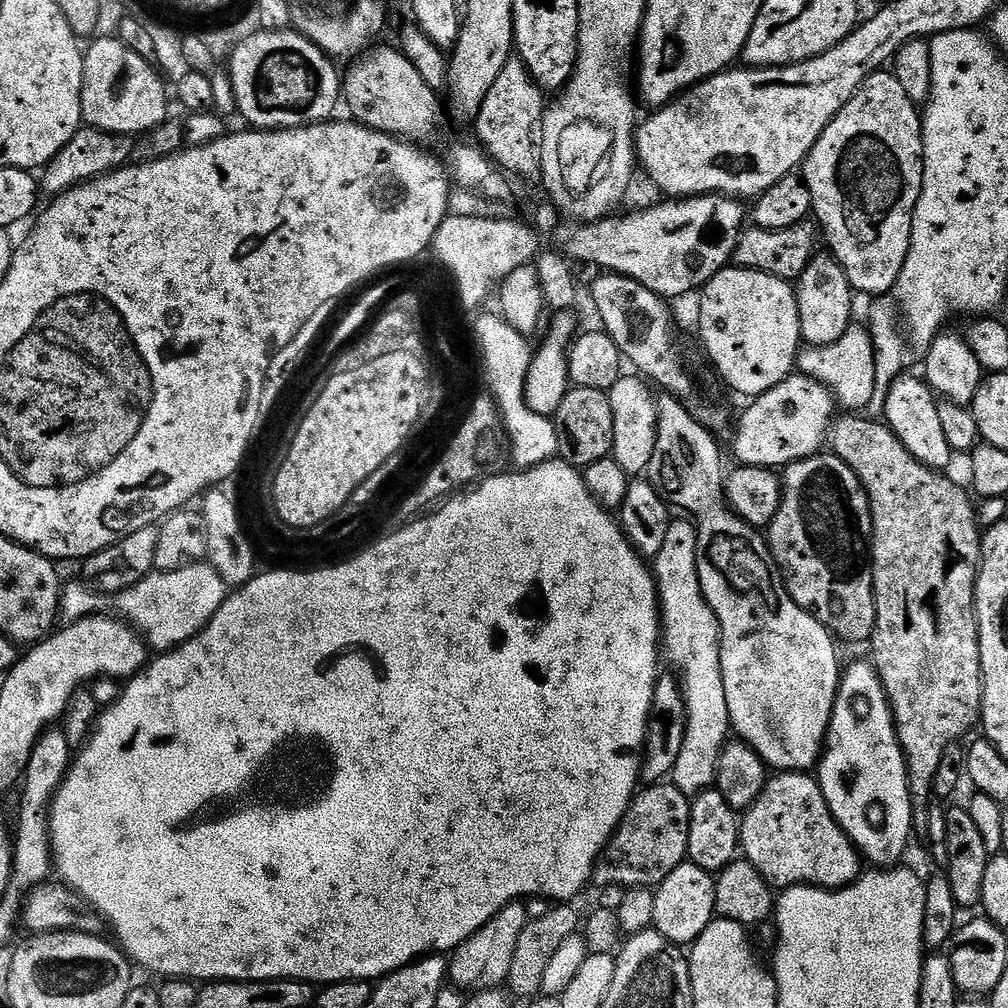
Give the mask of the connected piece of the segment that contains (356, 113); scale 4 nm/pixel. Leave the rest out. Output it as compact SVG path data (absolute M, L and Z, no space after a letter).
M399 47L376 48L365 51L359 57L360 65L352 68L342 76L342 100L352 113L353 121L362 123L368 128L373 128L379 132L387 132L389 136L403 138L409 142L424 142L432 136L432 131L436 128L436 119L440 116L440 100L438 92L432 89L422 80L422 75L412 62L408 61Z

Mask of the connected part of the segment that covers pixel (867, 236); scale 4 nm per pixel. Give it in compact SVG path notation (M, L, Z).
M891 71L874 72L850 102L842 106L826 130L822 130L802 165L802 179L812 199L811 215L822 233L823 243L828 243L827 251L842 266L853 293L880 296L896 287L910 250L912 219L922 194L923 177L924 143L918 106Z

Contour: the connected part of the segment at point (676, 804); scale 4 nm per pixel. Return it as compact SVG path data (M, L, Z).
M671 782L645 787L633 797L620 827L600 853L592 869L591 883L597 886L623 885L625 889L658 886L677 866L689 859L689 805L689 796Z

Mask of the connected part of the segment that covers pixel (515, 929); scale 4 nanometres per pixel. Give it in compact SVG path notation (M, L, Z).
M523 903L508 904L486 926L482 926L465 944L451 953L447 979L460 988L481 992L487 988L500 988L510 974L510 962L514 962L514 946L518 946L518 934L528 925L530 912Z

